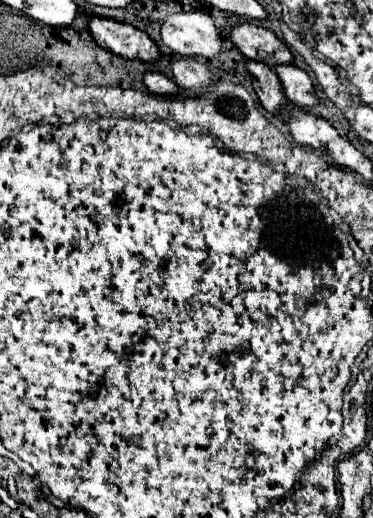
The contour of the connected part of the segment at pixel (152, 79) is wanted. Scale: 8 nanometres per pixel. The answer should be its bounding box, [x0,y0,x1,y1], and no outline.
[145,72,179,94]

